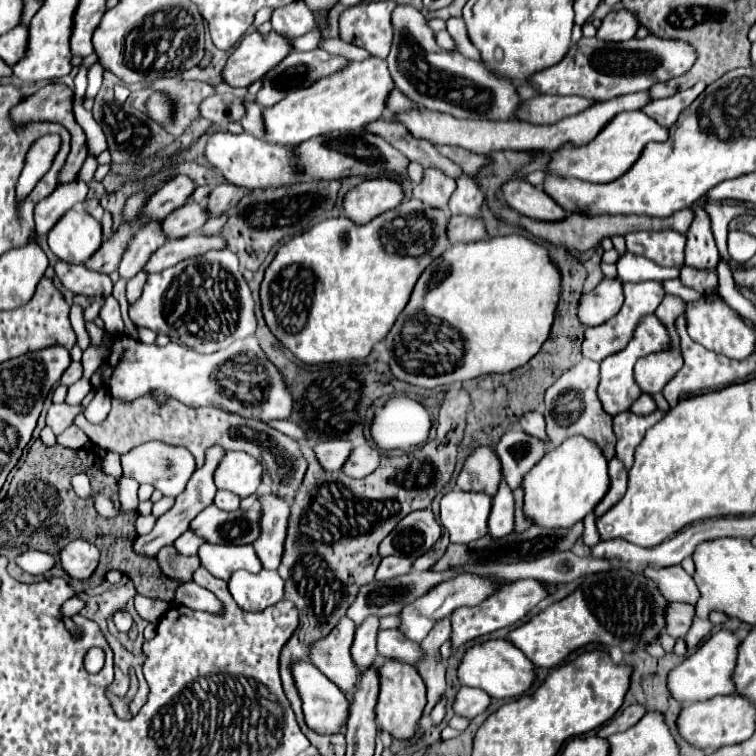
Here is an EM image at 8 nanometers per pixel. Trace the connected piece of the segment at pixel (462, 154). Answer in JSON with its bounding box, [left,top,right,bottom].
[436,145,488,175]

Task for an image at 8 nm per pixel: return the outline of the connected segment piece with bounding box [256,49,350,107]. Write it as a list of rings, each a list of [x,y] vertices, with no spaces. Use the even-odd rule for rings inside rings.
[[[322,49],[310,53],[292,53],[282,63],[278,63],[268,77],[264,77],[264,87],[256,95],[256,103],[270,107],[272,103],[284,99],[286,93],[298,87],[308,87],[316,79],[322,79],[324,73],[336,73],[344,69],[350,61],[342,55],[330,55]]]

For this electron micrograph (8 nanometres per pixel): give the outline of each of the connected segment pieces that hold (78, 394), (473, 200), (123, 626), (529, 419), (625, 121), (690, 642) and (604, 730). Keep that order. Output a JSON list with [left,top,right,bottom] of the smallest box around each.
[[66,379,90,405],[450,177,482,219],[114,611,134,631],[520,411,546,439],[546,111,668,183],[686,615,712,649],[598,705,646,739]]

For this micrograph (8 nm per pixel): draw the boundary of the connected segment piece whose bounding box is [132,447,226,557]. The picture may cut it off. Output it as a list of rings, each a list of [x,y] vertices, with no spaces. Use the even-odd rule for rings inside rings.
[[[210,447],[210,449],[208,449],[206,463],[204,463],[200,469],[194,471],[194,475],[192,475],[192,479],[188,481],[184,493],[176,497],[174,507],[172,507],[168,513],[164,513],[162,517],[156,519],[156,525],[154,525],[154,529],[152,529],[148,535],[138,535],[138,537],[134,539],[134,543],[132,543],[134,553],[138,553],[138,555],[146,555],[146,557],[156,557],[156,553],[160,551],[160,547],[172,545],[172,543],[174,543],[184,531],[188,531],[188,523],[192,521],[192,517],[196,517],[196,515],[198,515],[204,507],[208,507],[208,505],[212,503],[212,499],[214,499],[216,487],[214,487],[212,475],[214,475],[214,471],[216,471],[220,459],[224,457],[224,453],[226,453],[226,451],[224,451],[222,447]]]

